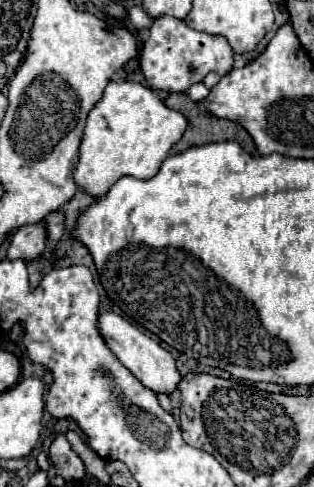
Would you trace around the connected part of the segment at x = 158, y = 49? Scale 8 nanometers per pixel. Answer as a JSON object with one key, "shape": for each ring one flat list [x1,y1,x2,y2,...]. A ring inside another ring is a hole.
{"shape":[[162,16,154,20,150,36,140,52,140,68,146,76,146,82,156,90,168,92,186,92,192,84,202,82,204,76,210,72,226,76,232,70,232,66,234,52,228,40,224,40,224,36,212,36,206,32,192,30,182,20,172,16]]}

